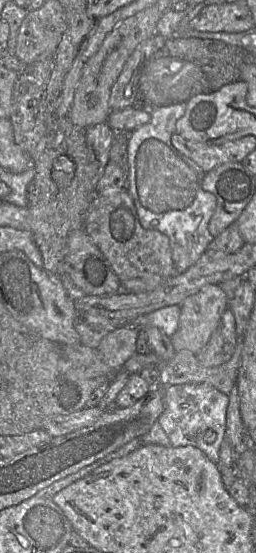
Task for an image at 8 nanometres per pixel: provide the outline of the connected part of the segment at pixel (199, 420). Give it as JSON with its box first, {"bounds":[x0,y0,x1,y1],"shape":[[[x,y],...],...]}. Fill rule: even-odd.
{"bounds":[158,384,229,463],"shape":[[[207,384],[161,385],[163,388],[164,410],[158,422],[168,436],[171,446],[194,446],[201,450],[213,463],[219,459],[220,446],[226,434],[226,412],[229,396]],[[206,430],[213,430],[216,440],[208,444],[204,441]]]}

